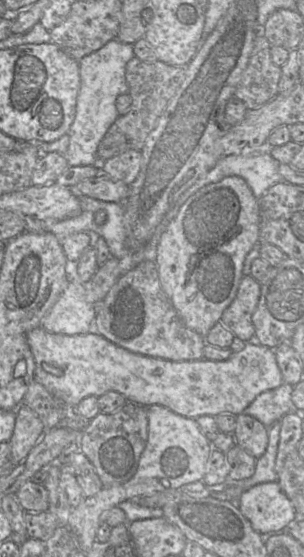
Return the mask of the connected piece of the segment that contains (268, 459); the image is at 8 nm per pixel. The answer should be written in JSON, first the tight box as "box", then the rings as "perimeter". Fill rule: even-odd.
{"box":[236,422,280,491],"perimeter":[[[276,422],[272,426],[268,427],[268,445],[265,453],[256,460],[254,474],[248,479],[236,482],[243,488],[244,491],[257,484],[277,481],[275,461],[278,450],[279,436],[280,422]]]}

